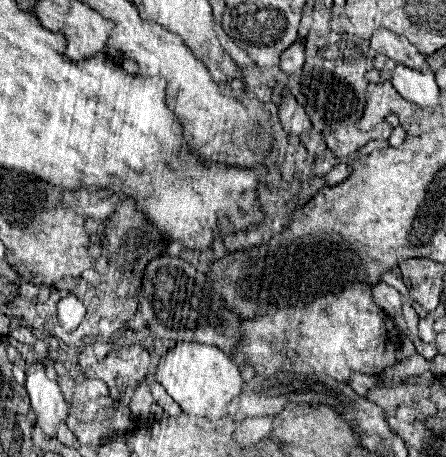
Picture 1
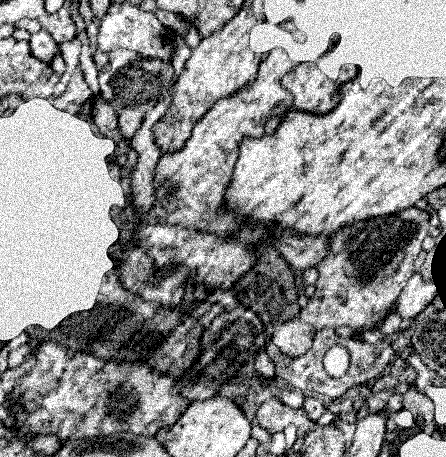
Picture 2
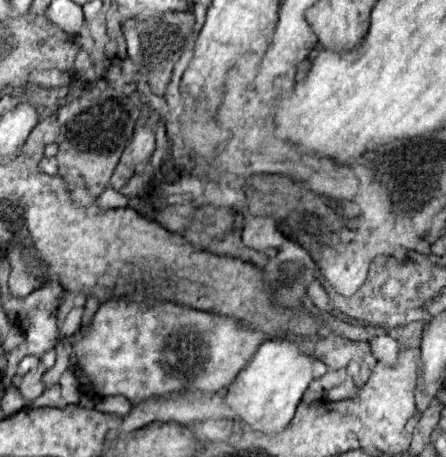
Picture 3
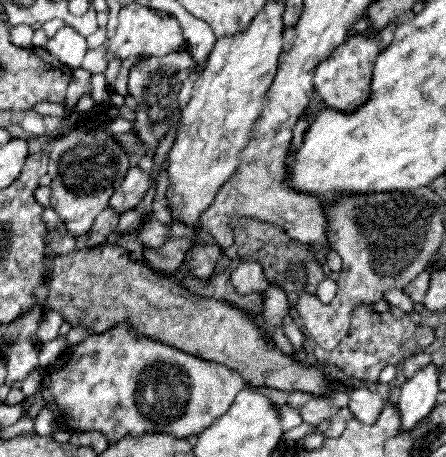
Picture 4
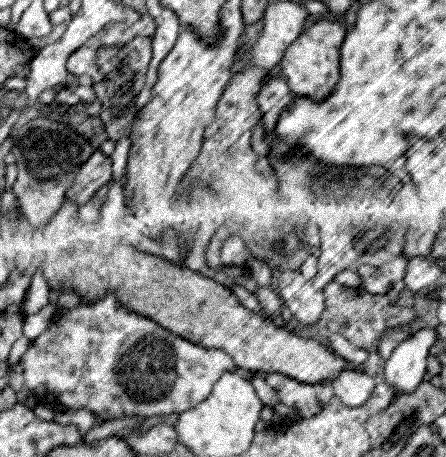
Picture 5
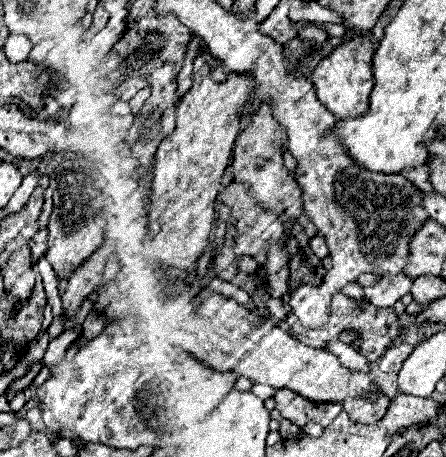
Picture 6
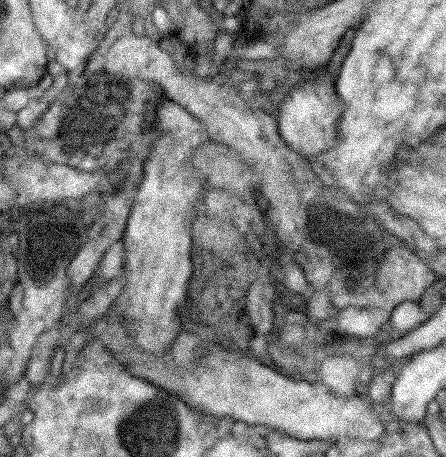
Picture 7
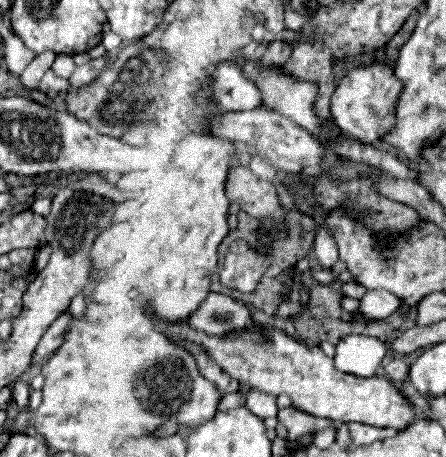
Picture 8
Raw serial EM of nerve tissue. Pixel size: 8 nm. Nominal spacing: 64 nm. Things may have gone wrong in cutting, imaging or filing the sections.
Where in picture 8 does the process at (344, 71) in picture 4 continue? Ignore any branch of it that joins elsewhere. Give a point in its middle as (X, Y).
(363, 106)

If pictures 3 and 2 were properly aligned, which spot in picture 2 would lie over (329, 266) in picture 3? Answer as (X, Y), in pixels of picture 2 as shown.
(276, 331)

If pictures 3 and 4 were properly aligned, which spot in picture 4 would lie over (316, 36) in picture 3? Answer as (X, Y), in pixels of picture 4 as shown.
(317, 87)

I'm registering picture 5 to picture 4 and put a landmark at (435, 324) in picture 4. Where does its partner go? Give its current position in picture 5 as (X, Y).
(420, 303)

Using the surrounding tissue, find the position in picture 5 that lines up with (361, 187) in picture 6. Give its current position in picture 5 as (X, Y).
(330, 176)

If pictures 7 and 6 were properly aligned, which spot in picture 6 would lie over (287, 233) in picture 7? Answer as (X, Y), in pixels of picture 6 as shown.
(313, 197)

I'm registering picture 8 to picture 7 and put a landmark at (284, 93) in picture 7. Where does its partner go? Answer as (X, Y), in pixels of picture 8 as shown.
(341, 68)

